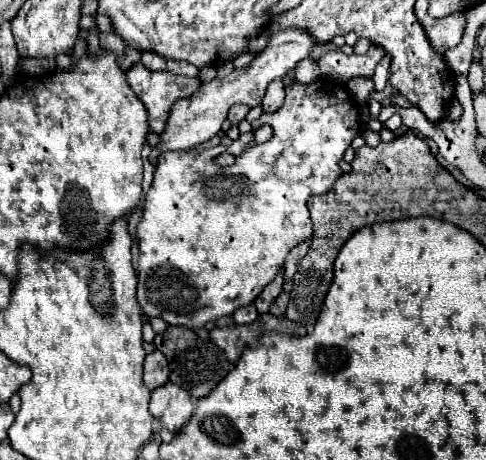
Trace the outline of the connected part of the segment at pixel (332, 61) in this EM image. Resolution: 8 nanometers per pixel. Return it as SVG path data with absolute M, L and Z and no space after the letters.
M371 46L363 56L355 56L355 54L347 56L341 50L333 50L323 54L317 64L321 68L321 76L345 84L353 76L371 76L377 62L383 56L385 56L385 50L381 50L379 46Z

